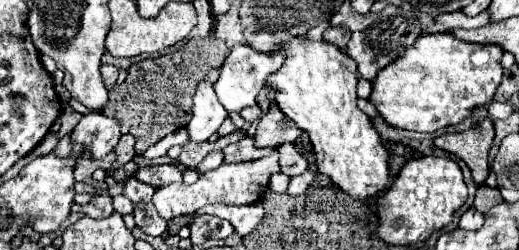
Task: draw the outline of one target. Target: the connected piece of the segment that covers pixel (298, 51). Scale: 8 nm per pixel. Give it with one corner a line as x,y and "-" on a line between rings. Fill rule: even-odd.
291,38
289,42
281,44
279,50
285,52
285,64
275,74
269,76
267,84
277,90
275,102
279,110
287,118
291,118
303,132
309,134
317,170
329,176
331,182
339,186
339,190
349,194
353,200
367,202
371,196
383,192
389,182
389,164
387,164
389,154
381,144
381,138
373,128
371,120
357,108
355,88
357,88
359,72
355,68
355,62
333,44
309,42
305,38

